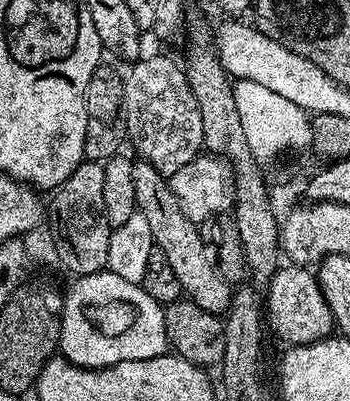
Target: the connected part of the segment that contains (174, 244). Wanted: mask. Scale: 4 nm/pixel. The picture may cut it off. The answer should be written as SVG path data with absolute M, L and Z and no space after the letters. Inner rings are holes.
M144 162L134 163L133 169L137 211L141 212L151 225L155 247L167 254L167 262L171 262L175 275L179 277L182 293L188 299L194 300L203 310L218 314L228 313L235 288L217 273L217 262L213 259L209 247L205 245L205 239L201 237L200 227L187 218L181 201L170 190L166 177Z

